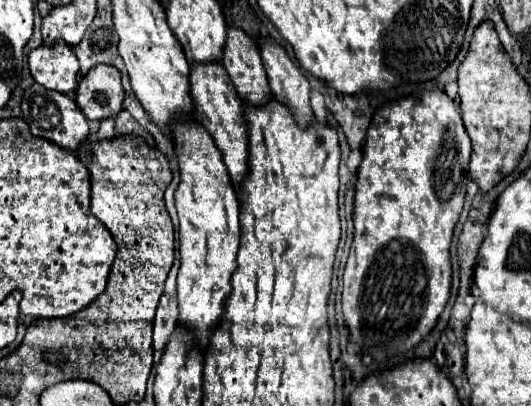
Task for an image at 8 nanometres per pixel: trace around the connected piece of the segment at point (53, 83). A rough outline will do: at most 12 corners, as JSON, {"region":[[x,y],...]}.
{"region":[[66,42],[30,52],[34,80],[72,92],[80,64]]}

